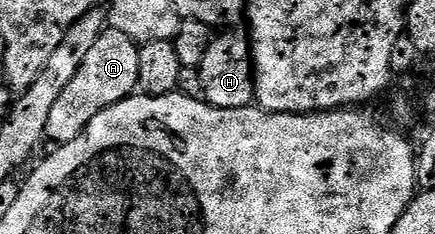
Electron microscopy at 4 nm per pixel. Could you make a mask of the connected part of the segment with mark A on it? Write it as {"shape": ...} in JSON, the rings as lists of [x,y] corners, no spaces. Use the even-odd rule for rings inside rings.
{"shape":[[[110,28],[104,29],[101,36],[97,36],[97,44],[85,56],[81,69],[73,81],[69,83],[65,92],[49,112],[49,138],[52,143],[62,144],[69,140],[77,140],[81,132],[97,116],[97,112],[105,112],[113,104],[132,97],[136,93],[139,77],[137,76],[137,60],[139,46],[125,32],[117,32]]]}

